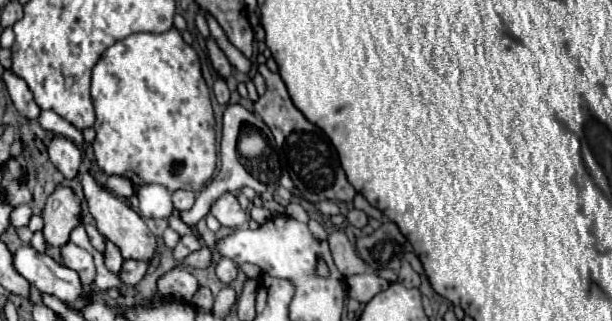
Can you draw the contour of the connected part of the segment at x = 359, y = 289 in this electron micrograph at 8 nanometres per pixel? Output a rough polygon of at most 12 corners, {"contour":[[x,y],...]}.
{"contour":[[375,273],[347,279],[349,297],[369,303],[389,283]]}

